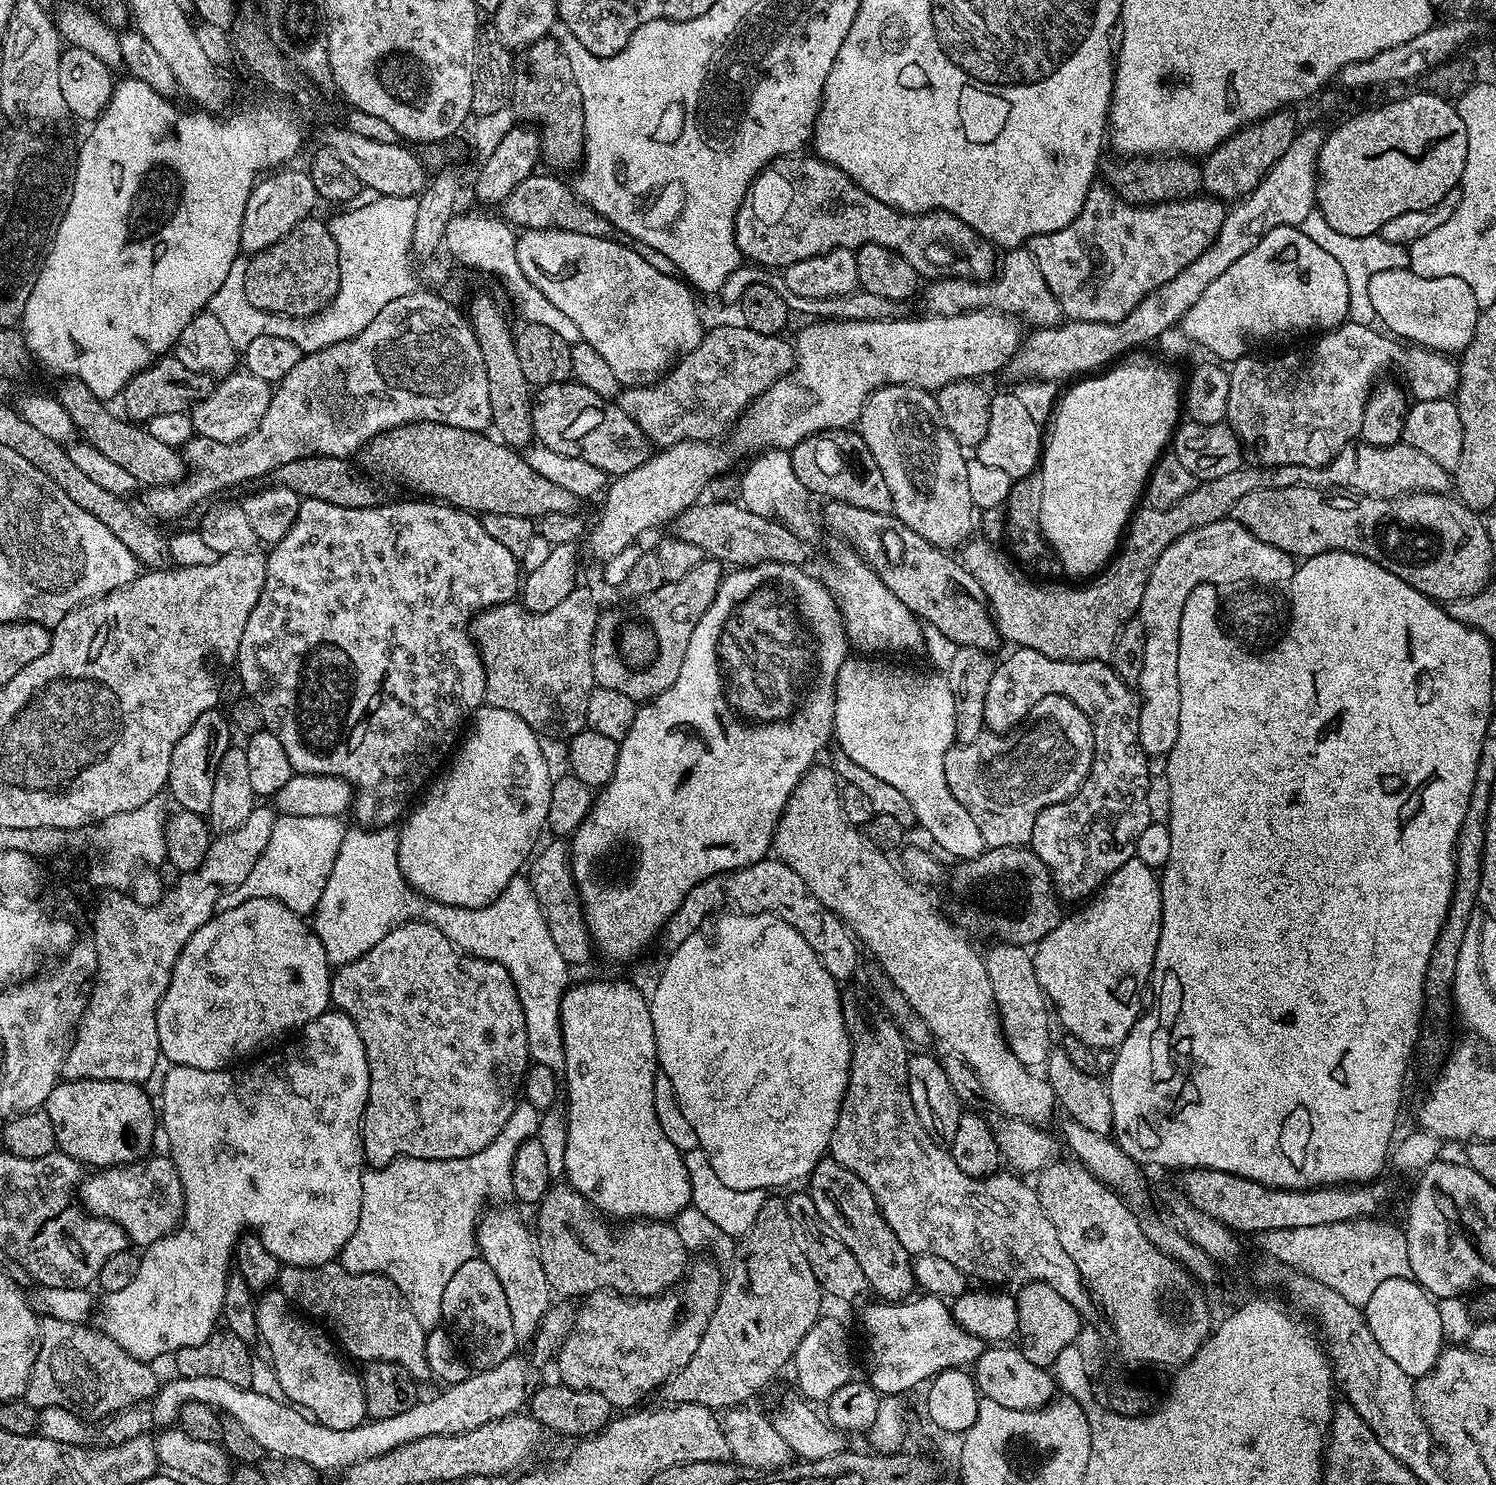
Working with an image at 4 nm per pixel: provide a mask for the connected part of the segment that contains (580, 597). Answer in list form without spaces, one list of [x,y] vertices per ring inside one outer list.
[[[577,586],[564,601],[545,613],[530,612],[516,602],[498,604],[477,612],[474,617],[474,639],[484,662],[487,707],[518,714],[518,718],[545,737],[571,738],[585,731],[588,723],[586,706],[590,706],[590,694],[597,687],[592,669],[592,639],[601,611],[602,605],[596,601],[595,594],[588,588]]]

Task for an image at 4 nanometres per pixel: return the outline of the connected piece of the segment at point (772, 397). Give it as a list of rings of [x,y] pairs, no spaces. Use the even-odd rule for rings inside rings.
[[[987,310],[924,314],[921,320],[825,319],[809,324],[812,325],[802,329],[800,337],[794,340],[792,371],[775,380],[735,421],[731,429],[732,444],[738,451],[759,454],[765,449],[791,450],[808,436],[847,429],[859,421],[864,404],[886,384],[909,384],[915,388],[935,390],[952,380],[984,378],[980,376],[996,372],[999,368],[1005,369],[1022,345],[1021,321],[1002,312]]]

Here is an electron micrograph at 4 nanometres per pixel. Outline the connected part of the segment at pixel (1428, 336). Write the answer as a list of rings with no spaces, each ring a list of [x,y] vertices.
[[[1410,268],[1386,269],[1374,274],[1367,284],[1369,301],[1375,308],[1377,319],[1384,322],[1385,328],[1399,339],[1406,338],[1415,345],[1431,348],[1445,354],[1454,354],[1463,351],[1473,340],[1474,330],[1477,328],[1477,318],[1480,307],[1474,292],[1468,282],[1462,278],[1450,275],[1445,278],[1426,278],[1424,275],[1414,274]]]

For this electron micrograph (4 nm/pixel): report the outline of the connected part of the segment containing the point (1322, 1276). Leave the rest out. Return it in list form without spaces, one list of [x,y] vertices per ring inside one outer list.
[[[1360,1217],[1342,1223],[1271,1230],[1261,1237],[1262,1246],[1269,1259],[1330,1286],[1362,1310],[1386,1278],[1413,1277],[1407,1231],[1394,1224],[1380,1228],[1377,1222],[1371,1217]]]

